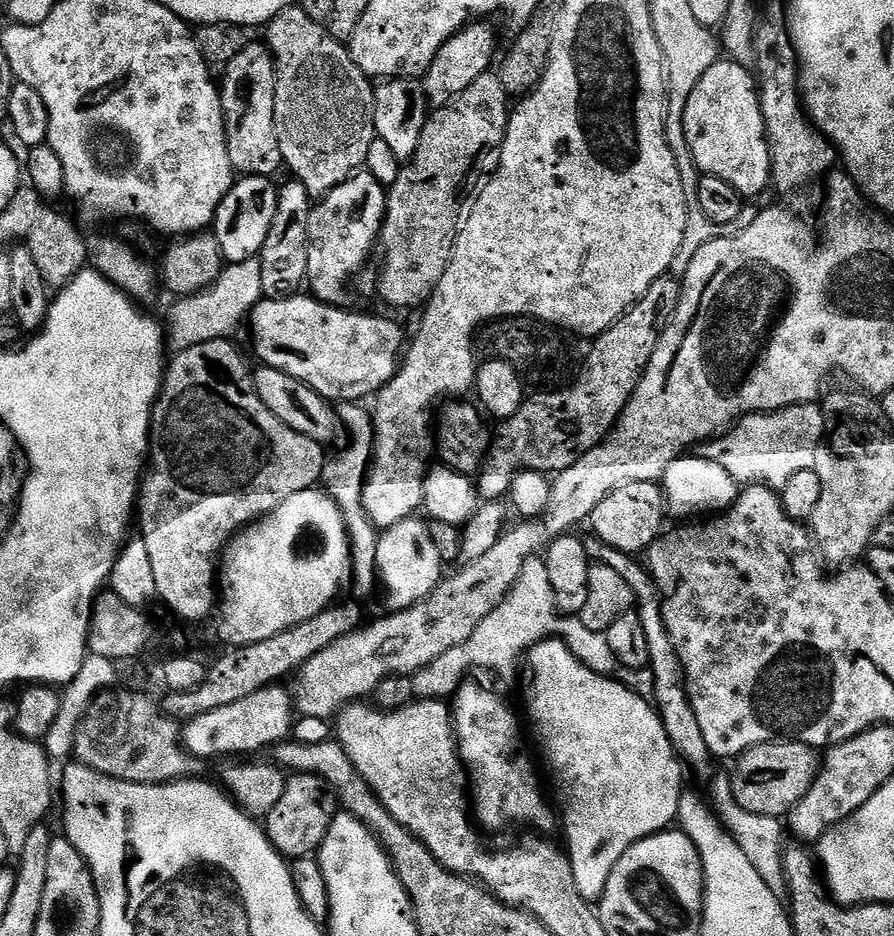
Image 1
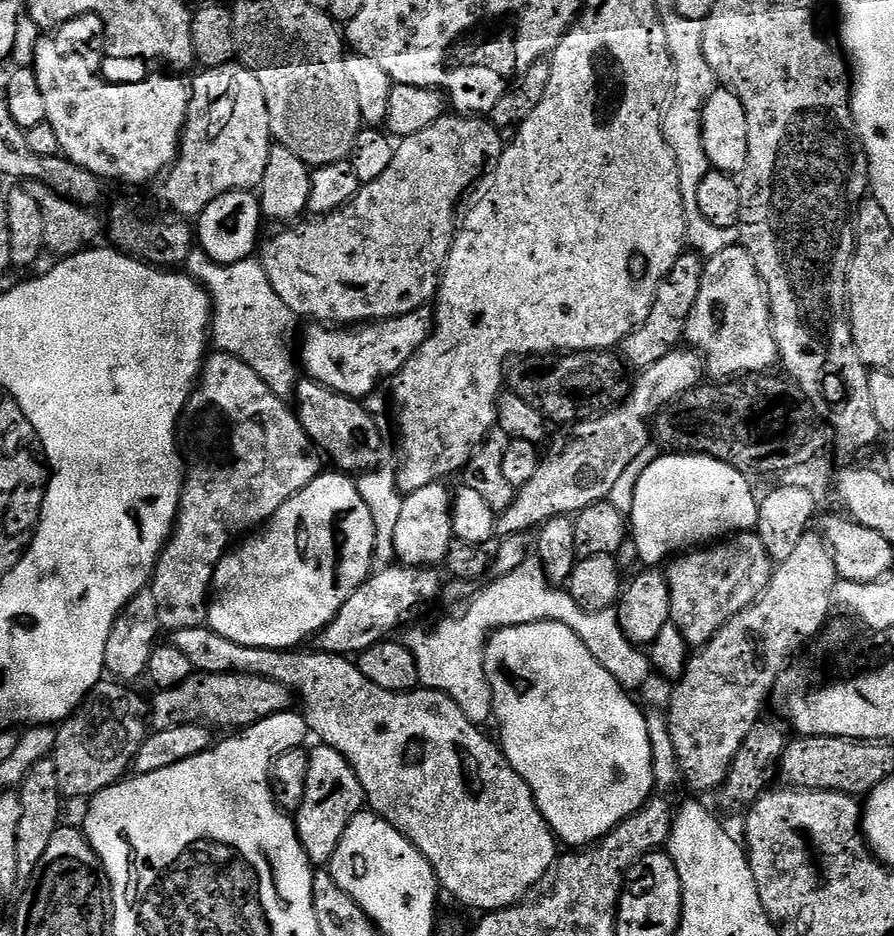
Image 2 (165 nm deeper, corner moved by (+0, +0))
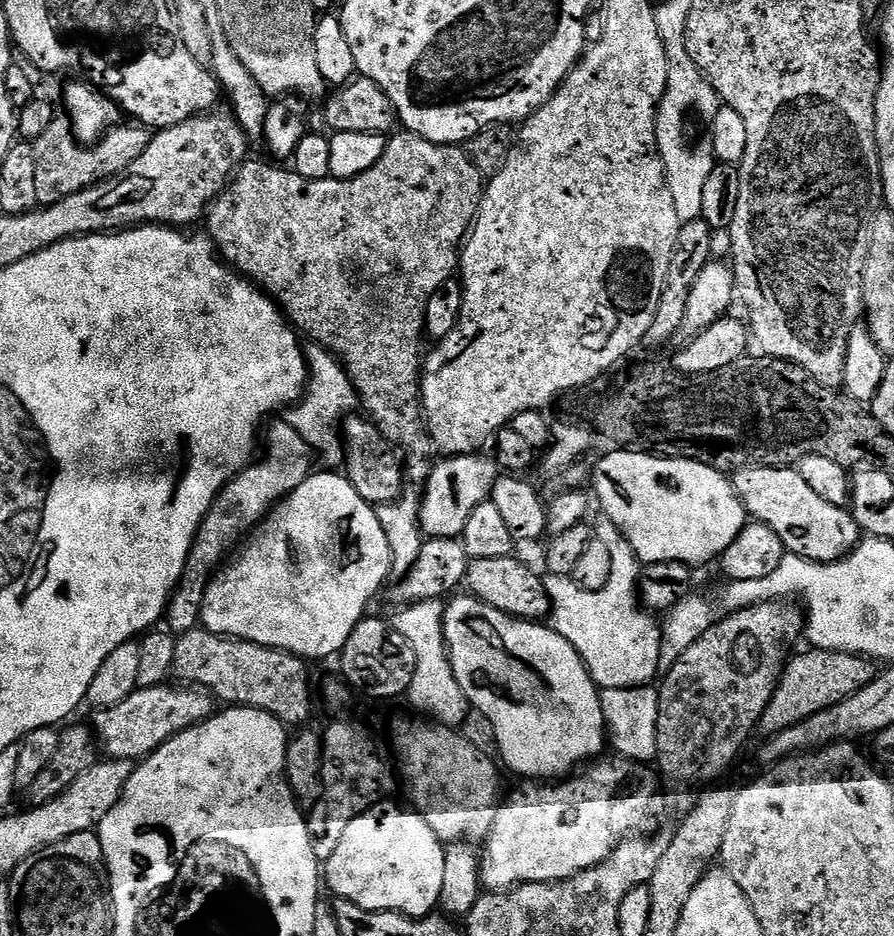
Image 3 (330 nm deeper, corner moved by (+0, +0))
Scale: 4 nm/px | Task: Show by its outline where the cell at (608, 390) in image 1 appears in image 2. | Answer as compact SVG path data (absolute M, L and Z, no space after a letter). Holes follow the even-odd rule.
M691 250L685 251L678 262L674 262L668 277L658 286L650 318L638 325L623 342L622 356L629 369L643 370L654 366L654 362L666 358L666 354L670 354L679 345L676 343L684 340L684 327L690 318L690 310L694 310L694 302L702 286L704 265L705 261Z

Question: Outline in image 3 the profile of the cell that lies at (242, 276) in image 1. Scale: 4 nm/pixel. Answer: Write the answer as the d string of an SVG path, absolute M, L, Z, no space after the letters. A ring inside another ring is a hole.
M314 344L307 349L306 359L309 364L309 381L306 385L305 394L298 403L283 413L282 418L288 425L293 426L294 430L298 431L298 434L301 434L303 441L306 442L309 452L313 456L313 463L323 471L335 471L346 460L346 448L341 440L338 425L344 417L355 413L359 409L359 396L341 361L333 353Z

